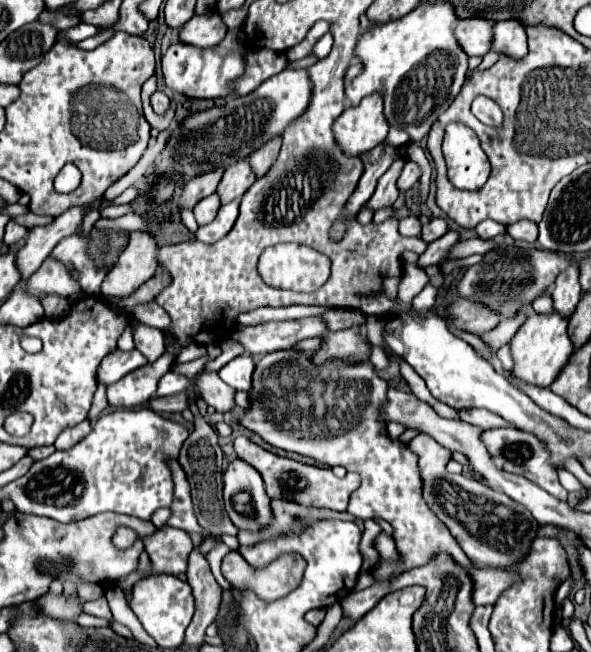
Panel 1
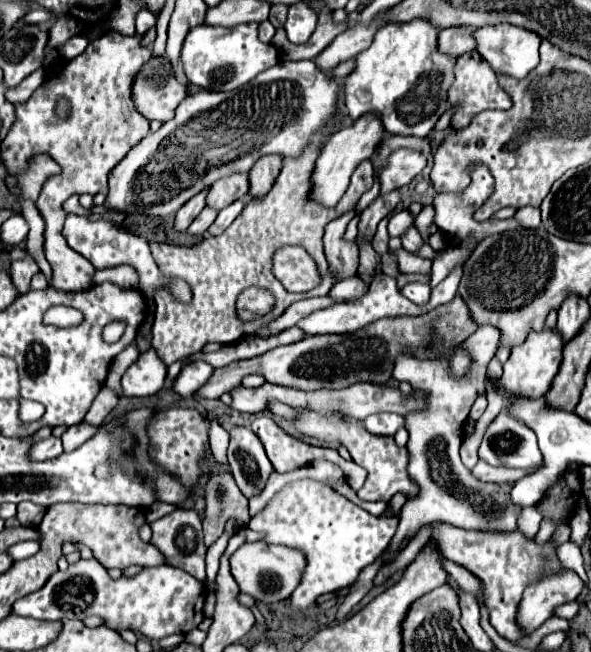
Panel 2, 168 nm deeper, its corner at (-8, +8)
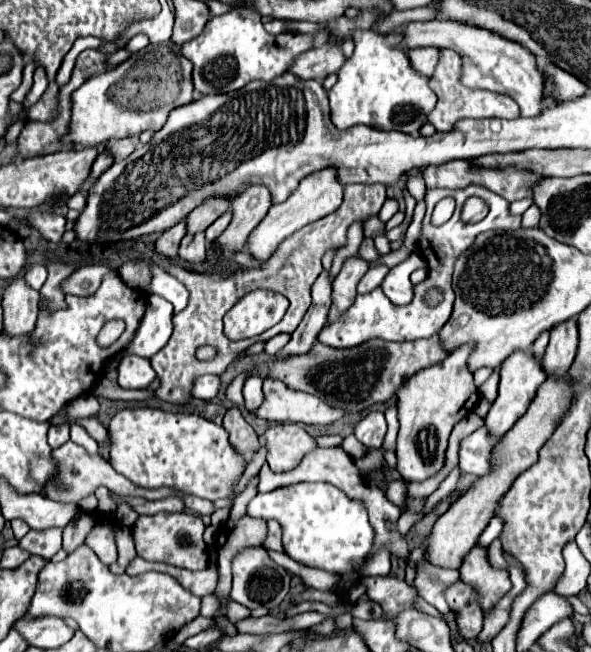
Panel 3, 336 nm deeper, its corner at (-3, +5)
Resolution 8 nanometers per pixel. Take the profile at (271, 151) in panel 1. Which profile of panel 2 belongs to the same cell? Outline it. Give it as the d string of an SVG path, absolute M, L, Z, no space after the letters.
M267 155L261 157L253 169L249 171L249 193L247 197L263 197L273 187L277 175L281 171L281 157Z

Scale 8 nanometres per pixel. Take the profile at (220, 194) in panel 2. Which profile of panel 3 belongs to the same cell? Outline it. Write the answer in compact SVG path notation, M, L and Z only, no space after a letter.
M208 198L204 200L198 208L194 208L188 218L186 218L186 226L188 226L188 234L196 234L196 232L204 232L220 214L224 214L230 208L230 200L228 198Z

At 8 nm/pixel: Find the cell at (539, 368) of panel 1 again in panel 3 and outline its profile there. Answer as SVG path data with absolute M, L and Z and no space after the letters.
M524 350L512 352L500 366L500 386L498 386L498 398L494 400L488 416L486 416L486 426L490 434L506 434L518 418L522 418L528 410L528 404L532 402L538 386L546 380L546 372L542 368L542 362L532 354Z

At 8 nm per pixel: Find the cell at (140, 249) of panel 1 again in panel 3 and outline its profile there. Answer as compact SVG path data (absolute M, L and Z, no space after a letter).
M92 264L92 266L82 266L78 268L64 286L64 294L76 294L76 296L88 296L94 294L102 282L102 276L112 272L104 264Z

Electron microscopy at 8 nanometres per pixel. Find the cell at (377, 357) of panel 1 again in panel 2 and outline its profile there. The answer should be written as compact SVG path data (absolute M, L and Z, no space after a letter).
M491 325L479 327L469 339L461 343L463 351L471 355L471 375L467 379L451 379L447 375L447 363L443 359L419 359L401 355L395 361L393 377L397 381L411 383L413 391L421 391L427 397L427 407L423 411L411 411L405 417L405 429L409 431L407 453L409 465L407 471L411 479L419 487L419 495L409 499L399 515L399 527L391 541L389 553L383 555L383 561L399 547L403 537L413 537L421 525L431 521L449 523L461 529L497 529L497 531L515 531L519 507L515 507L509 499L509 485L495 485L495 483L481 483L477 481L469 469L459 459L459 447L465 437L463 427L467 423L471 405L475 403L477 395L485 393L485 369L493 359L499 345L499 331Z

